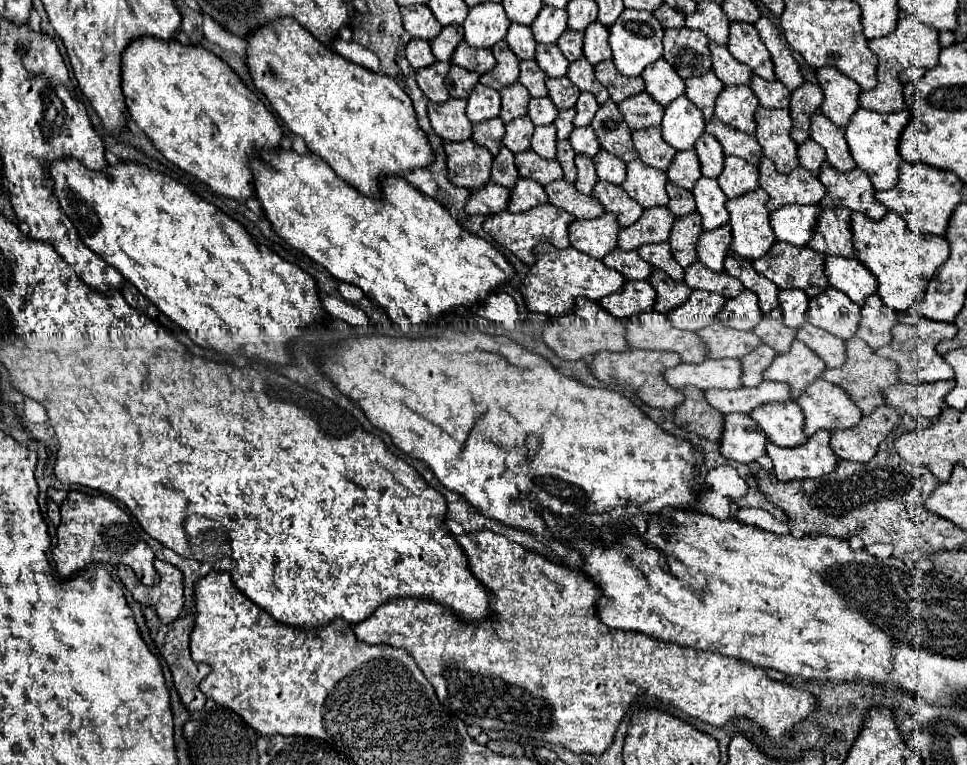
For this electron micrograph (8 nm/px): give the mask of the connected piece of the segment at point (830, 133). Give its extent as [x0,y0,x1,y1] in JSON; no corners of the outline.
[811,114,857,172]

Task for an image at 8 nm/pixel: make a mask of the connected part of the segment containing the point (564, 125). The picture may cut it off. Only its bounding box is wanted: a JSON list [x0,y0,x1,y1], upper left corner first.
[553,108,575,140]

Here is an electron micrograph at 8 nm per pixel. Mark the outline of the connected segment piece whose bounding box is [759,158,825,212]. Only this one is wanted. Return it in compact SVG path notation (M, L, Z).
M769 158L759 164L759 184L769 194L771 212L785 204L819 204L825 198L825 186L809 170L799 166L791 174L779 174Z

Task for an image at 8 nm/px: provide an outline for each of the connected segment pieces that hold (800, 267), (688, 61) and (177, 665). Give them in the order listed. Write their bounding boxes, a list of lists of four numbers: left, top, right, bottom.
[[753,242,829,298],[663,30,711,80],[143,606,211,712]]

